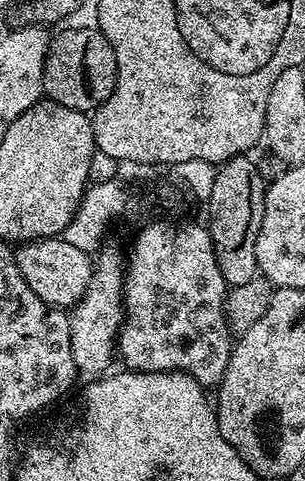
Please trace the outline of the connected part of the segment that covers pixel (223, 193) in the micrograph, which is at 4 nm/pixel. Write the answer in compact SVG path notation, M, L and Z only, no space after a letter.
M250 156L229 158L228 161L221 163L215 172L215 183L212 184L211 196L208 199L210 206L208 229L218 267L227 287L248 284L248 280L252 280L258 274L256 236L260 232L264 216L267 185L267 179L262 179L257 164L250 159Z

